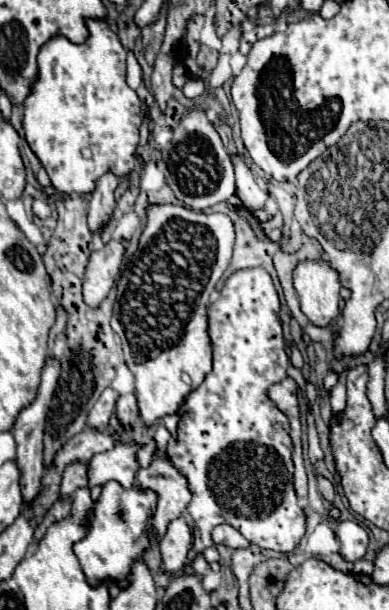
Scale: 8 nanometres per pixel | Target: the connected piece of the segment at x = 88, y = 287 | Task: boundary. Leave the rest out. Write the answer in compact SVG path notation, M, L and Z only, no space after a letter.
M112 240L106 246L98 246L98 250L94 250L86 268L86 282L82 290L84 302L88 306L98 306L108 296L122 262L124 262L122 242Z

